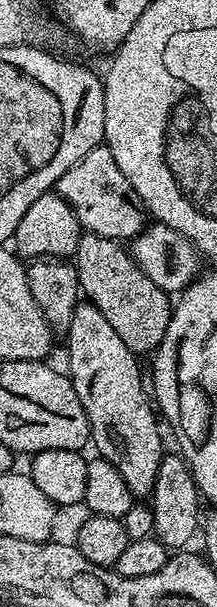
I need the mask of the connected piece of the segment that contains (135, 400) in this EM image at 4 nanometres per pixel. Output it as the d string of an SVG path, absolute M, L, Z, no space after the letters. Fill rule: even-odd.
M88 300L78 301L75 316L71 316L67 341L69 341L67 373L73 382L75 396L79 396L79 404L83 404L83 412L87 412L91 442L92 445L97 445L96 453L111 464L115 464L115 468L119 468L119 476L127 480L127 488L131 488L134 496L141 500L148 499L153 492L153 481L159 472L163 449L161 450L161 430L157 427L159 418L155 413L154 403L147 393L146 383L145 386L141 383L138 355L130 352L127 344L123 344L123 340L115 332L115 328L111 328L103 312L99 312L99 308L95 308Z

